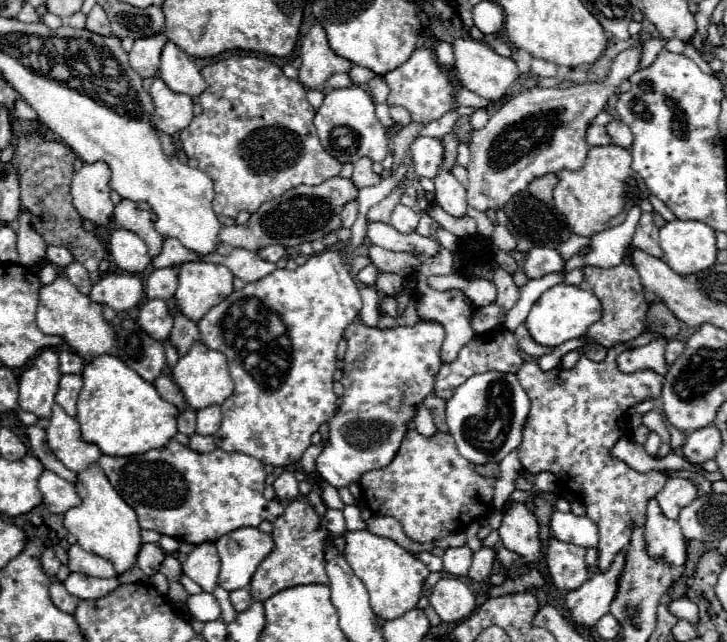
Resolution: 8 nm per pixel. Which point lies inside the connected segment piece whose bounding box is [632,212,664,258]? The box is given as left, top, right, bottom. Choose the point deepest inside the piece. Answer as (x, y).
(646, 238)

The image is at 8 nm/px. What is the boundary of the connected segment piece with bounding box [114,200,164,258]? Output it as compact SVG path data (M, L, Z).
M122 200L114 208L114 222L118 228L126 228L126 230L138 234L146 242L152 258L162 252L164 236L160 232L156 232L156 228L154 228L156 214L152 210L148 210L148 204Z

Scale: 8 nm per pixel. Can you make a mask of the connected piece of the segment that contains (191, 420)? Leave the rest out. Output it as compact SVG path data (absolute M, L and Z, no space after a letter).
M184 410L178 416L178 430L186 436L196 434L196 412L194 410Z

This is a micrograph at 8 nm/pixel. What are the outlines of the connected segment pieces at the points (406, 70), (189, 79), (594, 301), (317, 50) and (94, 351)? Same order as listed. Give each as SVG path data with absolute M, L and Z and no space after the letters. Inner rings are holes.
M416 48L412 52L412 56L398 68L390 70L384 76L388 88L390 88L390 96L388 96L388 106L398 104L404 106L410 116L412 122L422 122L428 124L432 120L442 118L454 104L454 88L456 84L450 80L450 76L436 64L436 58L432 56L430 48Z
M172 42L162 50L162 78L174 92L184 92L192 98L200 96L208 88L194 60Z
M560 282L560 284L552 286L550 290L546 290L538 298L538 302L532 306L524 324L538 344L548 346L548 348L556 348L556 346L564 344L566 340L584 336L588 332L588 328L600 318L600 314L602 314L600 300L592 292Z
M314 24L310 32L304 36L300 46L300 58L302 58L302 66L300 66L298 82L302 84L304 90L324 92L326 82L332 74L348 72L352 68L350 60L330 50L326 32L320 24Z
M58 276L52 284L40 288L36 324L44 334L62 336L86 362L100 354L114 352L114 330L106 324L102 316L102 306L98 302L92 302L86 294L78 292L76 286L64 276Z

